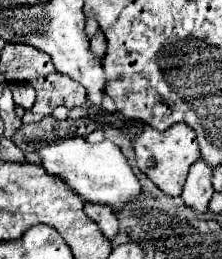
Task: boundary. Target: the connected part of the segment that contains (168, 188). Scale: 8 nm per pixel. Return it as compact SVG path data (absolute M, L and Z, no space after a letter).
M176 123L166 131L156 131L152 127L144 127L142 135L136 139L136 165L138 169L166 195L178 197L182 193L184 181L188 177L190 165L200 159L200 149L196 141L196 133L188 129L186 123Z

